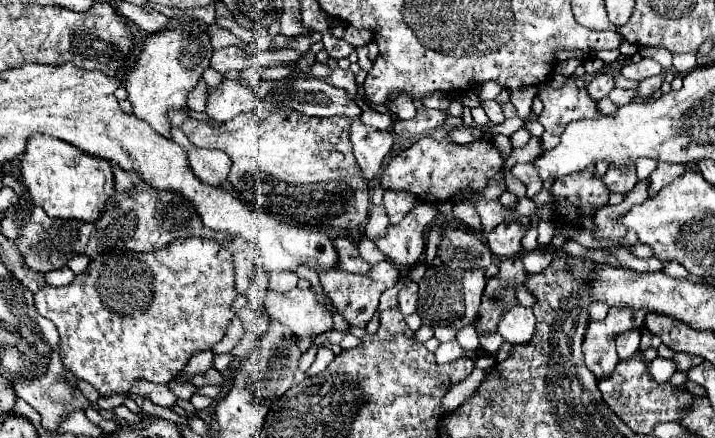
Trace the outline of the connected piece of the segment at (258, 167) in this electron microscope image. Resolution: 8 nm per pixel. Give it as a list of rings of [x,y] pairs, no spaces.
[[[283,108],[279,114],[245,112],[217,128],[185,118],[179,128],[191,144],[223,150],[231,158],[233,164],[227,180],[255,210],[277,214],[283,222],[297,222],[299,226],[333,226],[351,230],[361,226],[369,216],[369,186],[365,184],[361,168],[353,156],[349,124],[349,118],[309,118]]]

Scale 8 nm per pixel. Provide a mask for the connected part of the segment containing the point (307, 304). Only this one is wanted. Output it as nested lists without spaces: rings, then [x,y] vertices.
[[[293,288],[285,294],[267,292],[265,302],[271,320],[289,326],[299,338],[311,338],[333,330],[333,314],[329,306],[323,304],[311,288]]]

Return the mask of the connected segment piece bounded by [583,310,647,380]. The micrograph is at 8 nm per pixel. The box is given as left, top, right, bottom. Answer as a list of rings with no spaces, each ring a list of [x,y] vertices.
[[[609,310],[603,322],[589,322],[583,338],[583,354],[587,368],[597,380],[613,374],[619,358],[615,352],[615,336],[625,330],[641,328],[645,310]]]

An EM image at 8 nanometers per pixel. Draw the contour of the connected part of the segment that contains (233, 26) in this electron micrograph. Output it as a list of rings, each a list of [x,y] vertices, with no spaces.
[[[217,2],[217,4],[215,4],[215,16],[217,16],[217,24],[219,24],[221,28],[231,30],[237,38],[241,38],[241,40],[243,40],[243,42],[247,42],[247,44],[251,44],[251,42],[253,42],[253,38],[255,38],[255,36],[251,36],[251,32],[249,32],[249,30],[241,28],[241,26],[233,20],[233,14],[229,12],[229,8],[227,8],[227,6],[223,6],[223,2]]]

